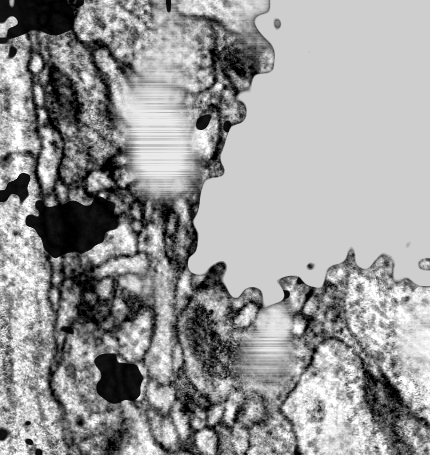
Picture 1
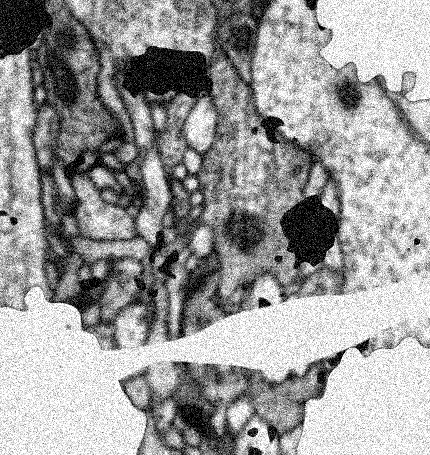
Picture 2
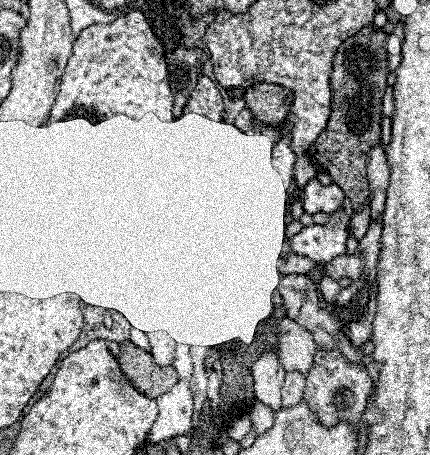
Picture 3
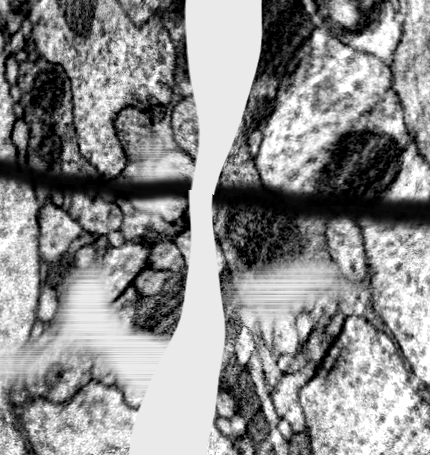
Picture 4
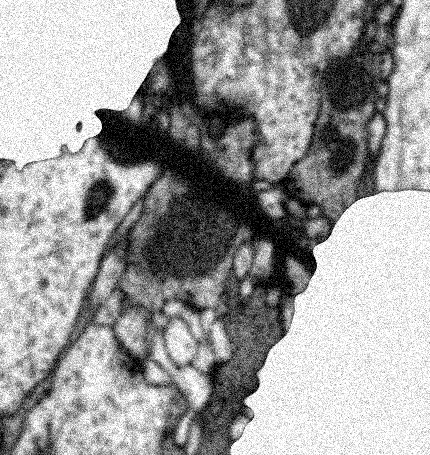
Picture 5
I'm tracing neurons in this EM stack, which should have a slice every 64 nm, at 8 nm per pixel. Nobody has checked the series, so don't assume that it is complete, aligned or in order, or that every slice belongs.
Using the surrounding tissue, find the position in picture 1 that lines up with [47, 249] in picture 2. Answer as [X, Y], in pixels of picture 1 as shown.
[51, 276]

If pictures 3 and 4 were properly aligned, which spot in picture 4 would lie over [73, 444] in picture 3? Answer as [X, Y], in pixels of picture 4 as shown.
[385, 439]

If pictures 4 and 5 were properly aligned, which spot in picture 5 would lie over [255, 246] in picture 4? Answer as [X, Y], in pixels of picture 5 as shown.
[204, 241]

